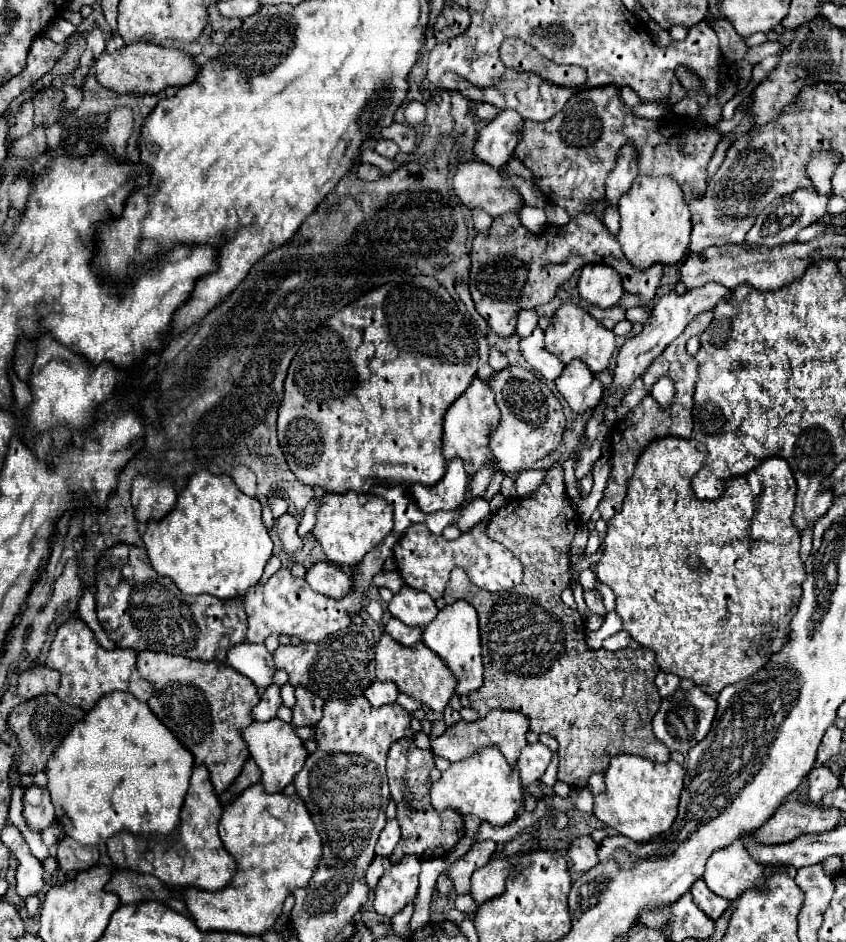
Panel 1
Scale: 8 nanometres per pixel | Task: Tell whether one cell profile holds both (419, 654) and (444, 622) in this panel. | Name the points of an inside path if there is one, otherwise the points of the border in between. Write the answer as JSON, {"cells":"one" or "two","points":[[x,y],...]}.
{"cells":"two","points":[[422,641],[431,652],[434,652],[439,658],[443,659],[445,666],[449,668],[450,673],[456,678],[458,684],[455,688],[456,693]]}

